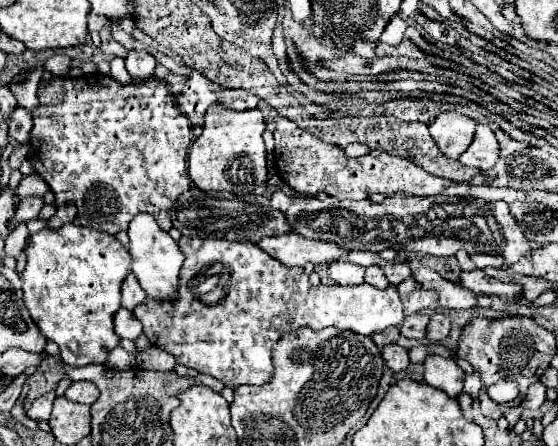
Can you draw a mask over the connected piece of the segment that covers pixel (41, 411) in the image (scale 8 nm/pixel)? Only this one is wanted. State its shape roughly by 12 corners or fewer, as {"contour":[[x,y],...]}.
{"contour":[[54,391],[40,397],[26,411],[34,421],[48,421]]}

